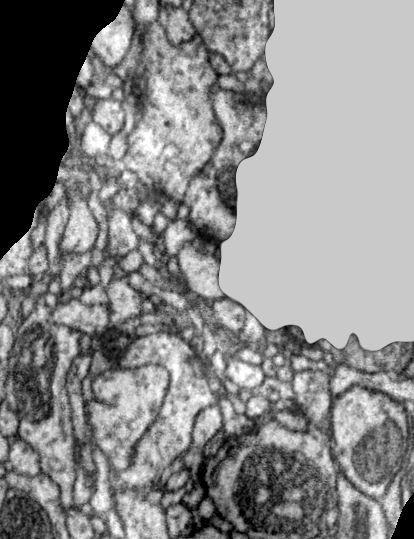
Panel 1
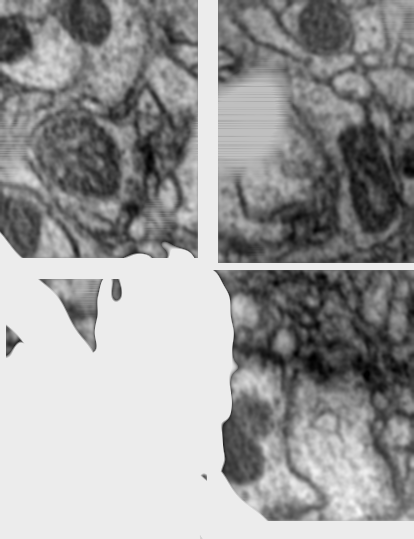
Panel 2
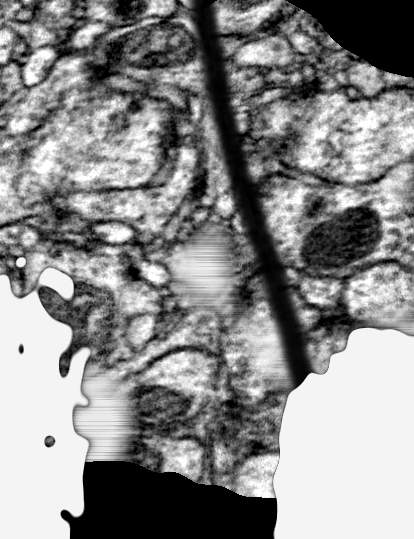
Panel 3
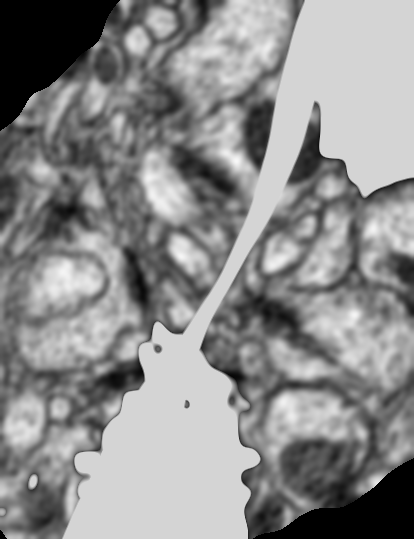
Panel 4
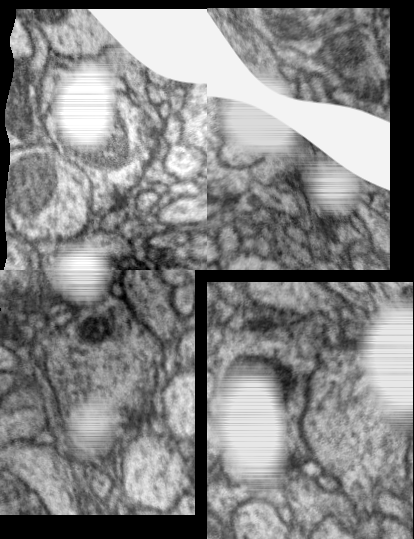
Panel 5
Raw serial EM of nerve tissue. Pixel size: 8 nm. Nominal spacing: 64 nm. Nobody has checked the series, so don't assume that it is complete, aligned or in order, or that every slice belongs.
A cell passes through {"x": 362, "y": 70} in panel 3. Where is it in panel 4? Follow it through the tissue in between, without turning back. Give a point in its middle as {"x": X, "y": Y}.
{"x": 160, "y": 20}

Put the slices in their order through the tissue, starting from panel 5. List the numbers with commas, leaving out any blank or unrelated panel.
5, 4, 1, 2, 3

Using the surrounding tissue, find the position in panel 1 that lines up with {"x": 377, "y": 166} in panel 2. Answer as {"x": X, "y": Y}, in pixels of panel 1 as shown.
{"x": 22, "y": 377}

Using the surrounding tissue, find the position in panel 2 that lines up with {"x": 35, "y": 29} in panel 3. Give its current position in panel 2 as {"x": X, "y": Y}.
{"x": 389, "y": 72}

